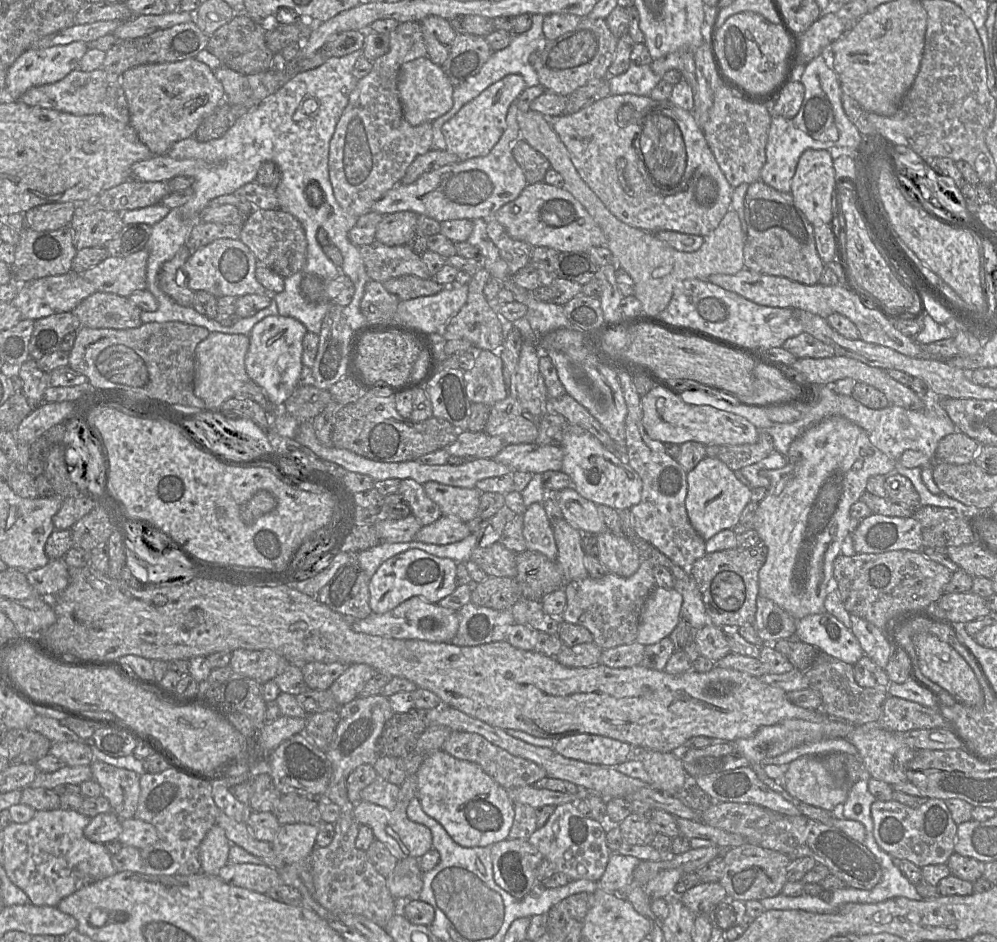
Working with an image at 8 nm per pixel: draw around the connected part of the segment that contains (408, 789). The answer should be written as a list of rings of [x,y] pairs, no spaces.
[[[416,774],[408,775],[399,787],[397,804],[392,810],[370,802],[360,801],[353,803],[355,804],[354,815],[360,825],[366,825],[372,829],[374,838],[382,842],[398,860],[420,859],[432,849],[432,833],[428,827],[410,820],[407,816],[409,802],[417,797],[418,779]]]

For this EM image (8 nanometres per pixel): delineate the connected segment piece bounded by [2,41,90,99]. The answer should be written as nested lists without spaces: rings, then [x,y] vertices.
[[[75,41],[65,45],[27,50],[7,68],[5,94],[2,99],[18,99],[32,87],[52,84],[63,79],[71,71],[78,69],[80,60],[89,48],[89,43]]]

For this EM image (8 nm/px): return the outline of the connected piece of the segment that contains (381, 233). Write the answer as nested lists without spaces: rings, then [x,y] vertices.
[[[412,211],[384,215],[376,227],[375,240],[386,246],[406,245],[415,234],[418,216]]]

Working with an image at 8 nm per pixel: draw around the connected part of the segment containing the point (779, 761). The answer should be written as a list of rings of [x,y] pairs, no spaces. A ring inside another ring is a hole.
[[[823,738],[821,740],[802,744],[775,758],[767,759],[763,762],[763,765],[772,764],[777,766],[787,766],[792,761],[801,758],[805,755],[826,756],[831,753],[855,754],[856,750],[856,747],[846,739]]]

